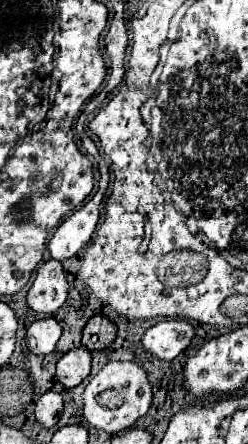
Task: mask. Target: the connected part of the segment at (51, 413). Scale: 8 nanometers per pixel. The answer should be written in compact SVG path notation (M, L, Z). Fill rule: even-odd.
M47 391L37 403L35 403L35 417L39 421L39 425L43 427L53 427L57 423L57 417L63 409L63 401L61 395Z

